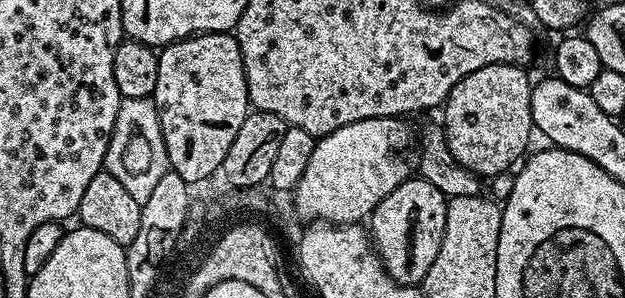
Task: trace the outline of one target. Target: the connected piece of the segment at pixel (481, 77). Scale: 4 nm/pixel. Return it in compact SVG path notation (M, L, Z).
M520 64L483 66L464 76L445 99L443 131L447 146L453 157L479 178L512 169L526 155L525 147L535 136L531 118L534 85L525 71Z

